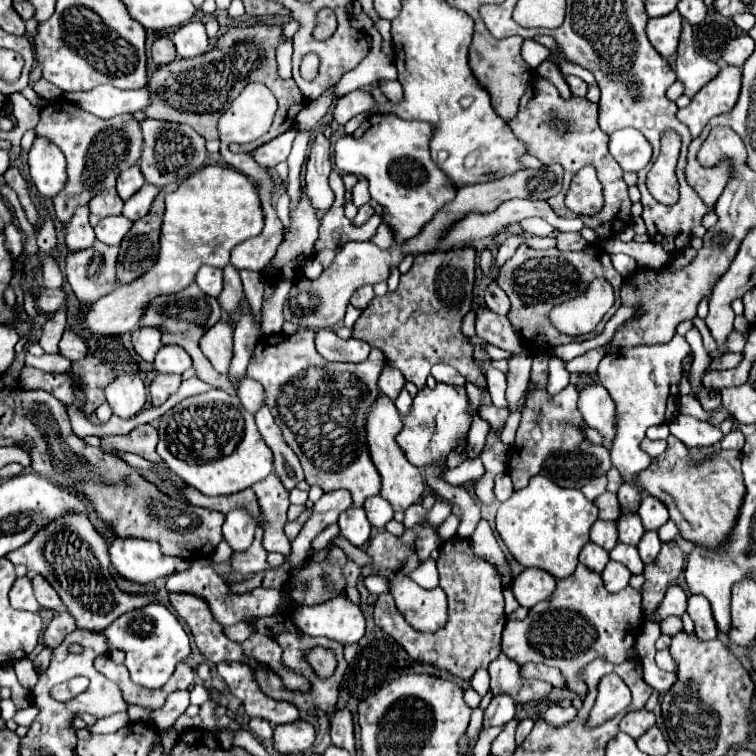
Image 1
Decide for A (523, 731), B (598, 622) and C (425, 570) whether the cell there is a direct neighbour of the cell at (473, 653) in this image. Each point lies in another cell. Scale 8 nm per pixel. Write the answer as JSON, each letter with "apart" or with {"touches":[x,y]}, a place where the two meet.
{"A":"apart","B":{"touches":[501,634]},"C":{"touches":[438,574]}}

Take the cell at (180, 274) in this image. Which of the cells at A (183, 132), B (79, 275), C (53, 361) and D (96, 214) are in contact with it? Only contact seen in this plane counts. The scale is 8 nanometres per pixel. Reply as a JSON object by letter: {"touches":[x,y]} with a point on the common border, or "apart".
{"A":{"touches":[194,172]},"B":{"touches":[101,297]},"C":"apart","D":"apart"}

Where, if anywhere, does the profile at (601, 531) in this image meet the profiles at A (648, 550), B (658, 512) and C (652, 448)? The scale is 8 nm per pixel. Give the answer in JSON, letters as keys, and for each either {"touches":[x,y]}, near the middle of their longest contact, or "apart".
{"A":"apart","B":"apart","C":"apart"}

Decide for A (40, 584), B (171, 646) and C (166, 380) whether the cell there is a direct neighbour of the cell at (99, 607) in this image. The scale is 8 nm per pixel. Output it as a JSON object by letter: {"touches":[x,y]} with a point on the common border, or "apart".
{"A":{"touches":[51,586]},"B":{"touches":[126,612]},"C":"apart"}

